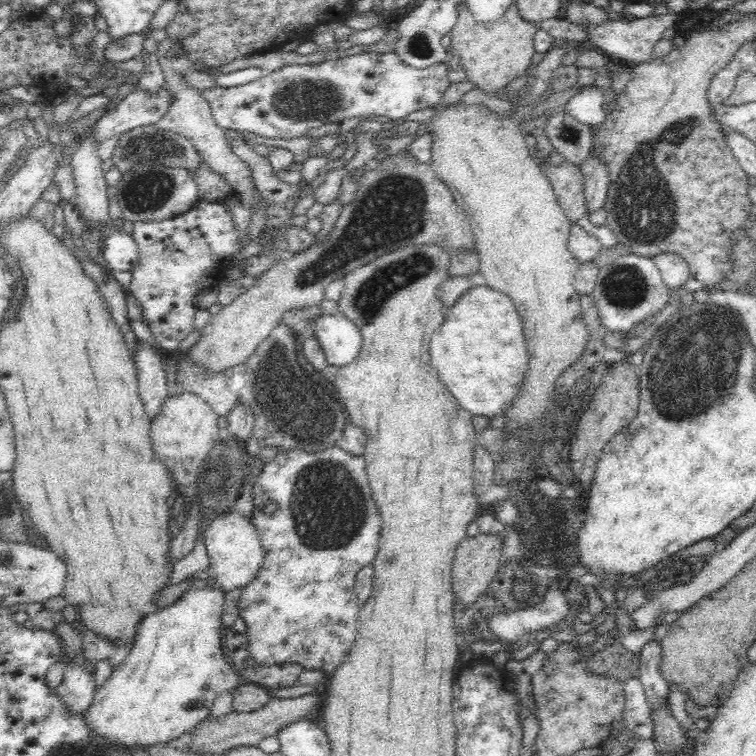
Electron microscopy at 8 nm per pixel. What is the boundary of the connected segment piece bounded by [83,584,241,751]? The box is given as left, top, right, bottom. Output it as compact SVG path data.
M194 584L172 606L156 608L144 616L136 630L133 648L126 661L112 669L108 680L94 691L93 701L83 714L87 727L113 744L127 750L159 749L180 739L201 724L213 707L213 700L236 687L241 680L223 656L221 632L222 605L225 594L219 588L200 588Z

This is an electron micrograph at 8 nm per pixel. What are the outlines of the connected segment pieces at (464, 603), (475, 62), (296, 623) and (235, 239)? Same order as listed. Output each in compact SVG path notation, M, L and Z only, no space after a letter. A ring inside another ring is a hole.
M478 534L473 538L462 540L460 546L456 550L455 560L453 563L453 590L455 593L454 603L456 599L460 600L459 607L465 610L471 607L478 598L483 596L492 583L493 578L501 567L501 539L496 534Z
M514 2L500 20L490 25L478 24L463 6L458 6L458 18L449 35L452 39L451 49L458 54L457 62L466 73L466 81L487 95L498 96L500 93L498 97L503 98L506 97L506 85L530 68L535 54L534 40L538 30L536 24L522 20Z
M338 443L326 450L320 450L320 452L306 452L305 450L278 452L274 460L266 461L259 466L253 478L252 495L254 495L255 508L252 526L260 535L262 549L264 549L264 562L262 562L258 576L246 588L243 588L238 603L239 616L243 618L246 626L248 653L254 659L254 663L266 667L298 664L303 670L321 670L331 674L350 655L355 644L354 640L358 636L358 616L361 607L355 592L355 579L362 568L371 565L375 560L378 544L380 544L380 530L382 530L382 519L380 519L380 513L376 509L373 498L371 498L371 493L363 455L354 456L338 446ZM268 502L273 502L278 507L274 514L262 512L262 508L265 508Z
M198 200L180 216L162 222L133 222L133 225L131 236L139 248L139 261L136 268L131 270L129 292L142 307L143 322L150 328L158 348L176 351L193 330L195 314L198 312L195 296L201 290L213 288L224 277L232 255L241 251L238 229L222 201L205 200Z

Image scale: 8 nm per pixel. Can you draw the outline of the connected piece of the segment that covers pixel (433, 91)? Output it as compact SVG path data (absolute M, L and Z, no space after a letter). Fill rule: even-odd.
M394 52L356 54L338 60L328 60L320 64L304 64L303 66L284 66L258 80L224 88L214 85L210 90L200 91L200 97L210 105L212 117L223 129L252 132L264 138L296 138L306 136L311 128L327 122L340 123L344 119L365 116L388 118L389 122L404 119L412 112L436 107L450 85L448 67L445 63L435 63L426 69L416 69L402 63Z

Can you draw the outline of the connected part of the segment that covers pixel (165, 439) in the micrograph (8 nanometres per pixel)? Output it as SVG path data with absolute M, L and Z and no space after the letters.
M182 392L168 396L160 414L150 422L154 452L171 473L175 486L190 486L195 482L202 462L220 437L218 417L219 414L202 397Z

